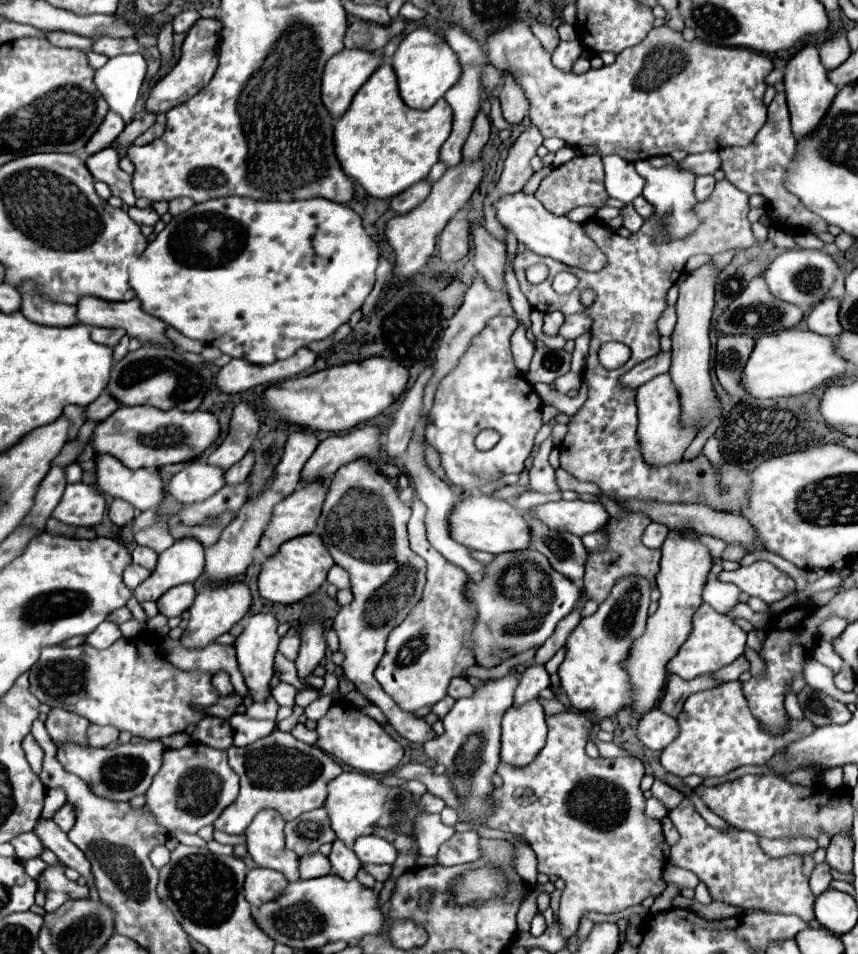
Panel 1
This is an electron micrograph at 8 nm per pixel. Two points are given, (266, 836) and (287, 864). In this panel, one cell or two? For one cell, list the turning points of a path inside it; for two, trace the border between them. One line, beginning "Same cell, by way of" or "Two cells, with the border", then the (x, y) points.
Same cell, by way of (274, 850)

